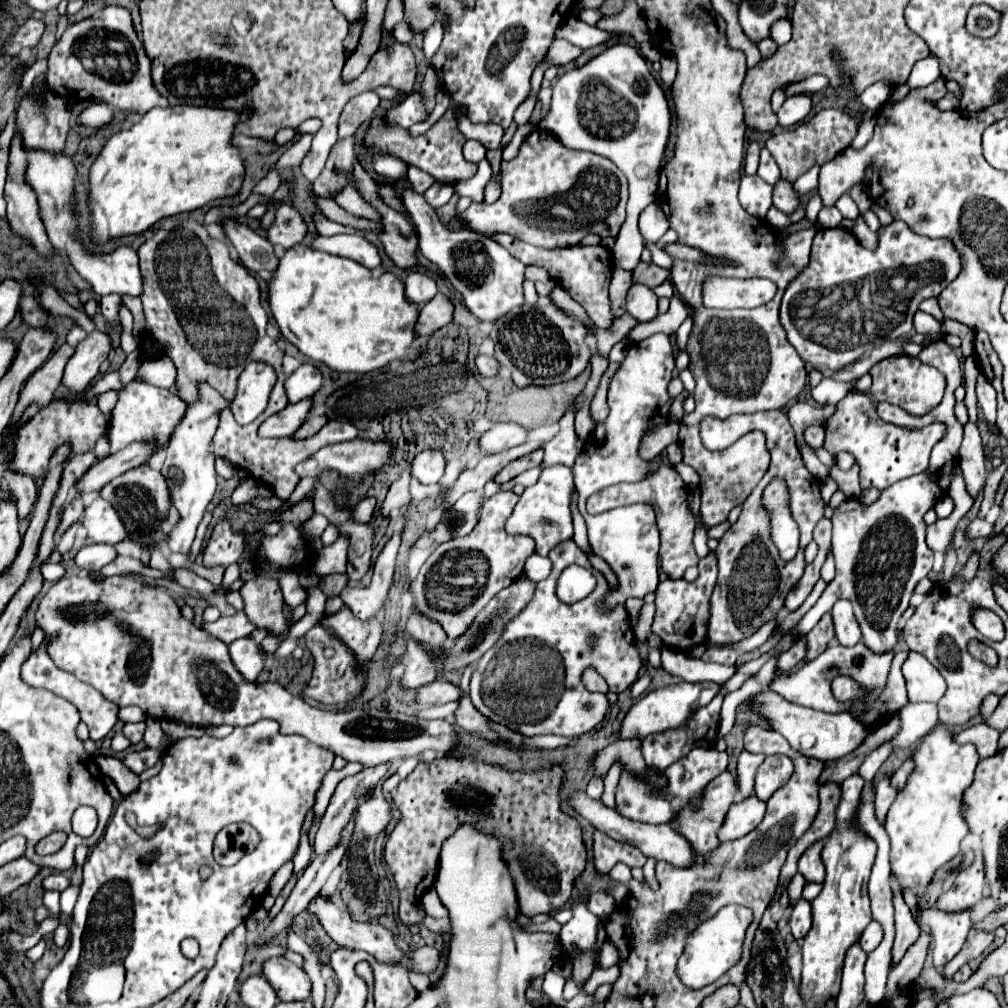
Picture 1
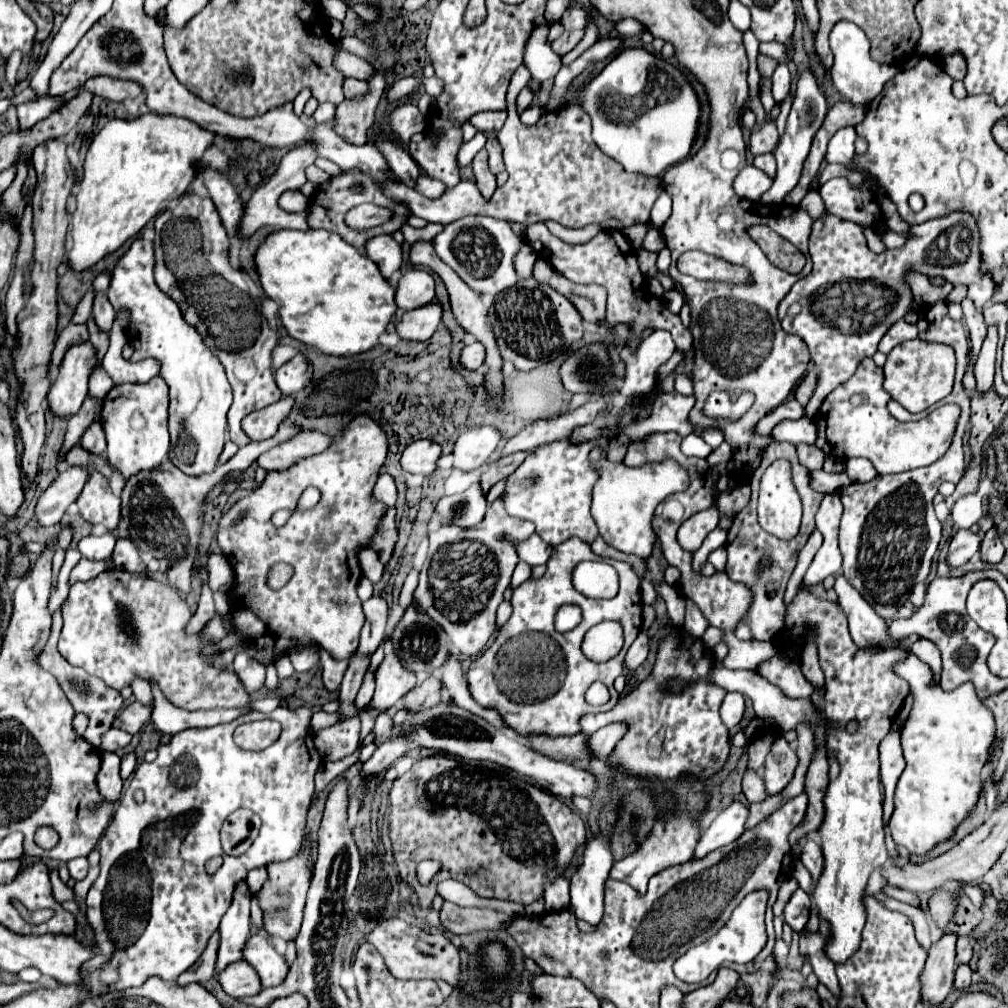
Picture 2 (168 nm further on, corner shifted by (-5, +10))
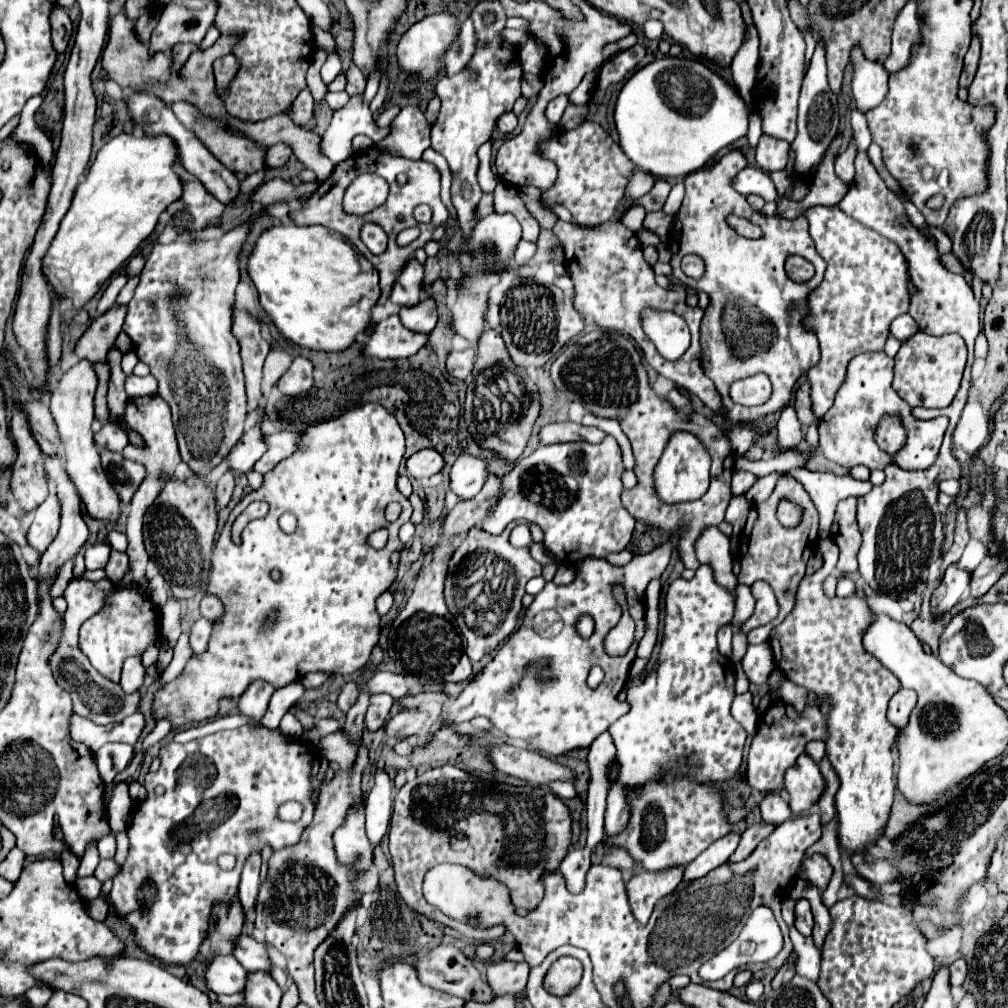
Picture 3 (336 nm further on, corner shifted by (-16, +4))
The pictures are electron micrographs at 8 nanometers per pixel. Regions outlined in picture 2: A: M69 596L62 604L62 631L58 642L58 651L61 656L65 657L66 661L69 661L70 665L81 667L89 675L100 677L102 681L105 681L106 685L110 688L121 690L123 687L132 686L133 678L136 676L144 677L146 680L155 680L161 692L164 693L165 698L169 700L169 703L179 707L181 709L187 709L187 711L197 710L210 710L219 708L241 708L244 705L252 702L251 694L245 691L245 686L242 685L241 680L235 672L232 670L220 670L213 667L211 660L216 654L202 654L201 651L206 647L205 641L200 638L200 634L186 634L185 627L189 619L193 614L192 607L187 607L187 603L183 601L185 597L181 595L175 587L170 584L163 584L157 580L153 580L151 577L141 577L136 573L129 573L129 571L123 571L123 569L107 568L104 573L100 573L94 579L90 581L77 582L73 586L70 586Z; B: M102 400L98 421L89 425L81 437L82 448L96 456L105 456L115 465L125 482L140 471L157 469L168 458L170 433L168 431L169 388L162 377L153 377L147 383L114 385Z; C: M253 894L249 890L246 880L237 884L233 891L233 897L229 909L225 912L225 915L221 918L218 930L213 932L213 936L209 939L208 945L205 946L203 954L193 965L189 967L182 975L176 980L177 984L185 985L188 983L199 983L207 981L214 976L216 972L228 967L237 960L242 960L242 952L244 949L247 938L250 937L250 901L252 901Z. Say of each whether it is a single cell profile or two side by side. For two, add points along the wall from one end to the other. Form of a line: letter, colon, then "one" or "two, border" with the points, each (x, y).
A: one
B: two, border (99, 419), (101, 428), (105, 433), (105, 455)
C: two, border (218, 930), (219, 944), (214, 966), (215, 972)

